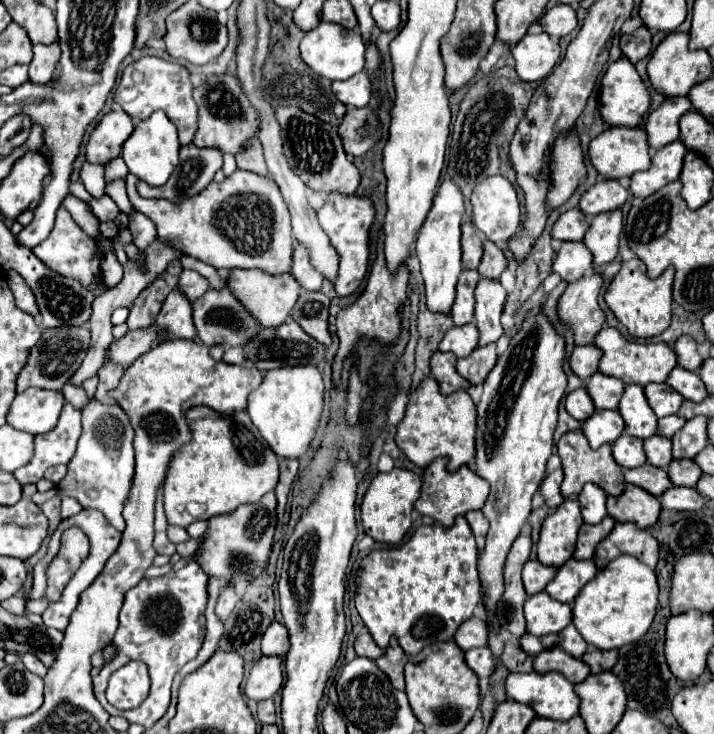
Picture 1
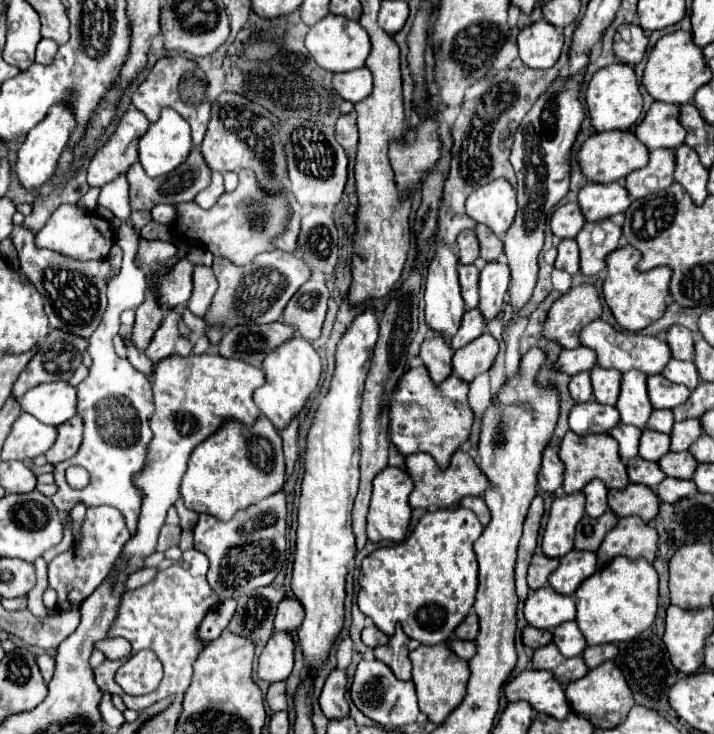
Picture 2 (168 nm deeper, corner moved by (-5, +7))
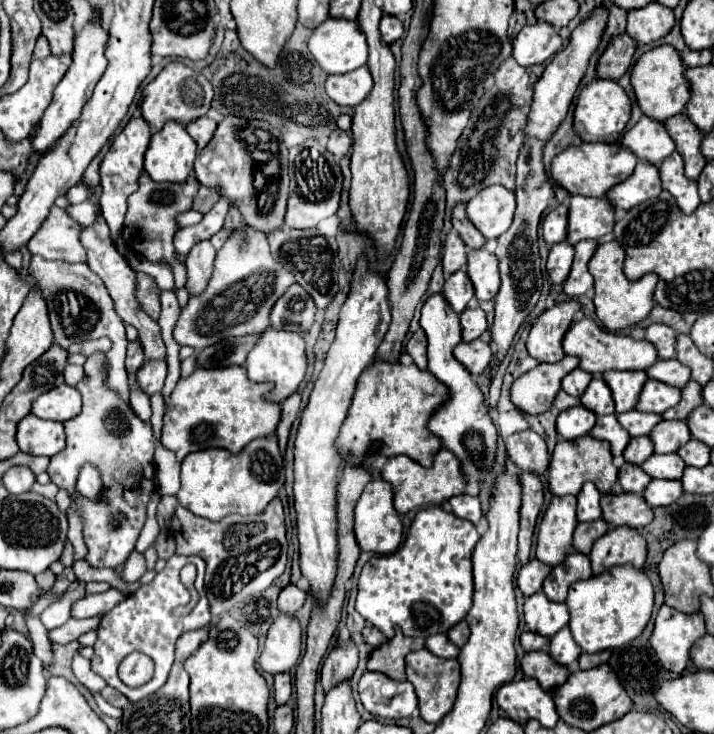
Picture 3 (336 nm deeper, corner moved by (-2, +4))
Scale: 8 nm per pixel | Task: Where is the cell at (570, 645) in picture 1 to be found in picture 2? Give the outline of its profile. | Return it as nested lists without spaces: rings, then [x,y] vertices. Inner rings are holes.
[[[575,621],[563,623],[553,631],[553,643],[559,647],[559,651],[565,657],[579,657],[583,649],[587,647],[585,639],[581,637],[581,631],[577,629]]]

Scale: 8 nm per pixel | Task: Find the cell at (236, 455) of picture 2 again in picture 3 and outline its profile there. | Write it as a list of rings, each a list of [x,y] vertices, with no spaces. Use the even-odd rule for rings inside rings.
[[[276,436],[252,440],[242,452],[232,454],[226,448],[208,448],[190,452],[182,460],[182,488],[178,502],[192,514],[222,520],[228,514],[258,514],[266,504],[276,498],[284,486],[284,464],[278,452]]]

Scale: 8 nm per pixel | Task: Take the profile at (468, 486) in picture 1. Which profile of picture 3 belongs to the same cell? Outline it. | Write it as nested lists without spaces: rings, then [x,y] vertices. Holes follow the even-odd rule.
[[[442,448],[436,454],[432,468],[422,468],[422,464],[418,464],[416,460],[410,460],[408,456],[394,456],[384,464],[382,478],[394,486],[394,506],[400,514],[406,514],[416,506],[440,504],[452,496],[466,492],[466,478],[464,478],[460,460],[448,448]]]

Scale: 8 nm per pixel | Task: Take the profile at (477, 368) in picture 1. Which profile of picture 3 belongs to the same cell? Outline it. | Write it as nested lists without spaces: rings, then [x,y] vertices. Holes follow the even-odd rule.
[[[482,338],[474,340],[474,342],[460,342],[456,348],[454,348],[454,358],[472,374],[472,376],[478,376],[482,374],[490,360],[492,360],[492,348],[488,342],[484,342]]]

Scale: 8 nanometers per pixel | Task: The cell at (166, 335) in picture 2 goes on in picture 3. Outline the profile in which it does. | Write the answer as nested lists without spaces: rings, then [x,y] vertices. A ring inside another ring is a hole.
[[[146,360],[142,368],[136,372],[136,380],[146,394],[160,392],[164,388],[166,372],[168,372],[166,360]]]

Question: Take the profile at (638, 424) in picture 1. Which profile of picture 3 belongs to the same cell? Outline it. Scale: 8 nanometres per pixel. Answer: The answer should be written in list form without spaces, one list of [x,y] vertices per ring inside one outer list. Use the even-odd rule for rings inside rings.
[[[606,372],[604,380],[612,390],[612,398],[616,402],[616,414],[630,412],[636,408],[638,396],[646,382],[646,372]]]

